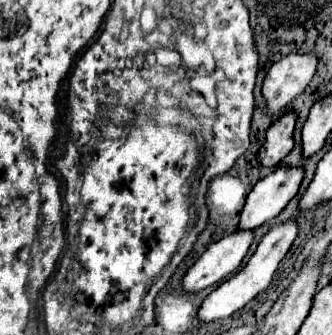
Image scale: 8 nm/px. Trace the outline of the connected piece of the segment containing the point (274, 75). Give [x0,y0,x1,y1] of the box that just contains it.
[262,54,316,114]

